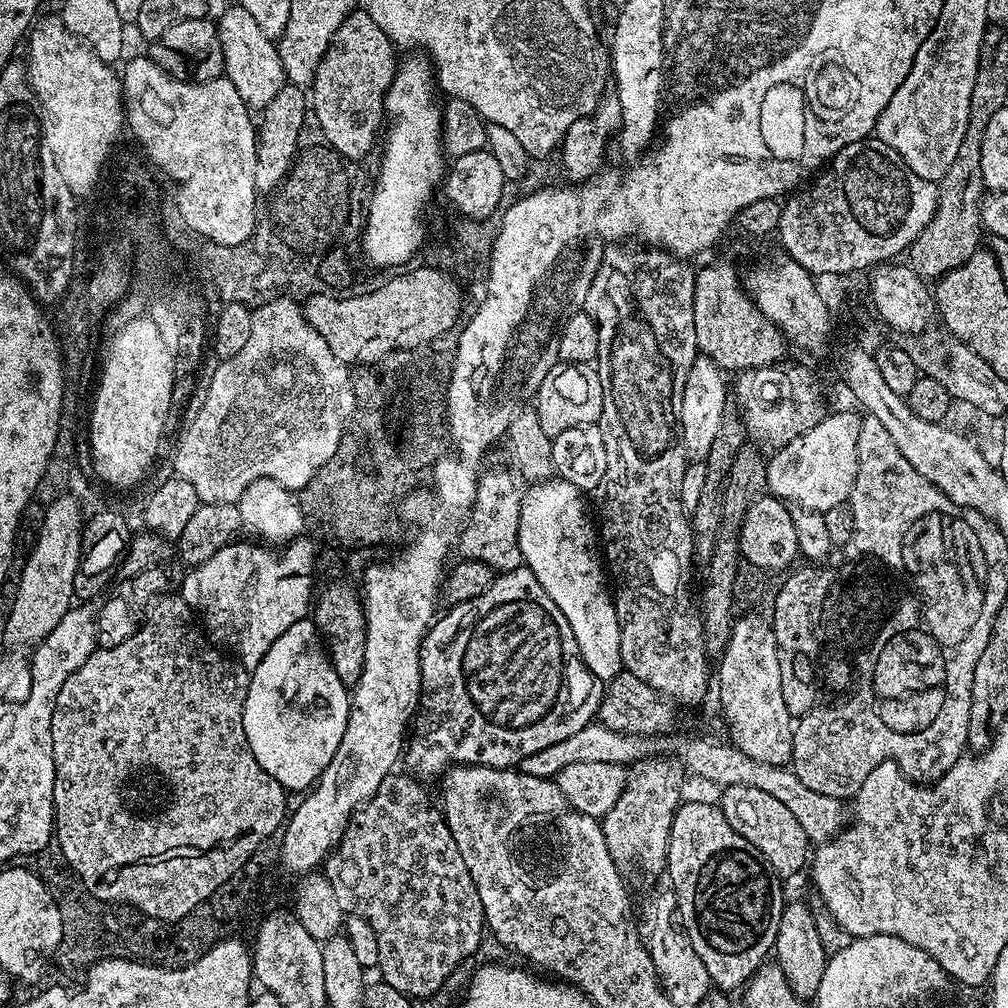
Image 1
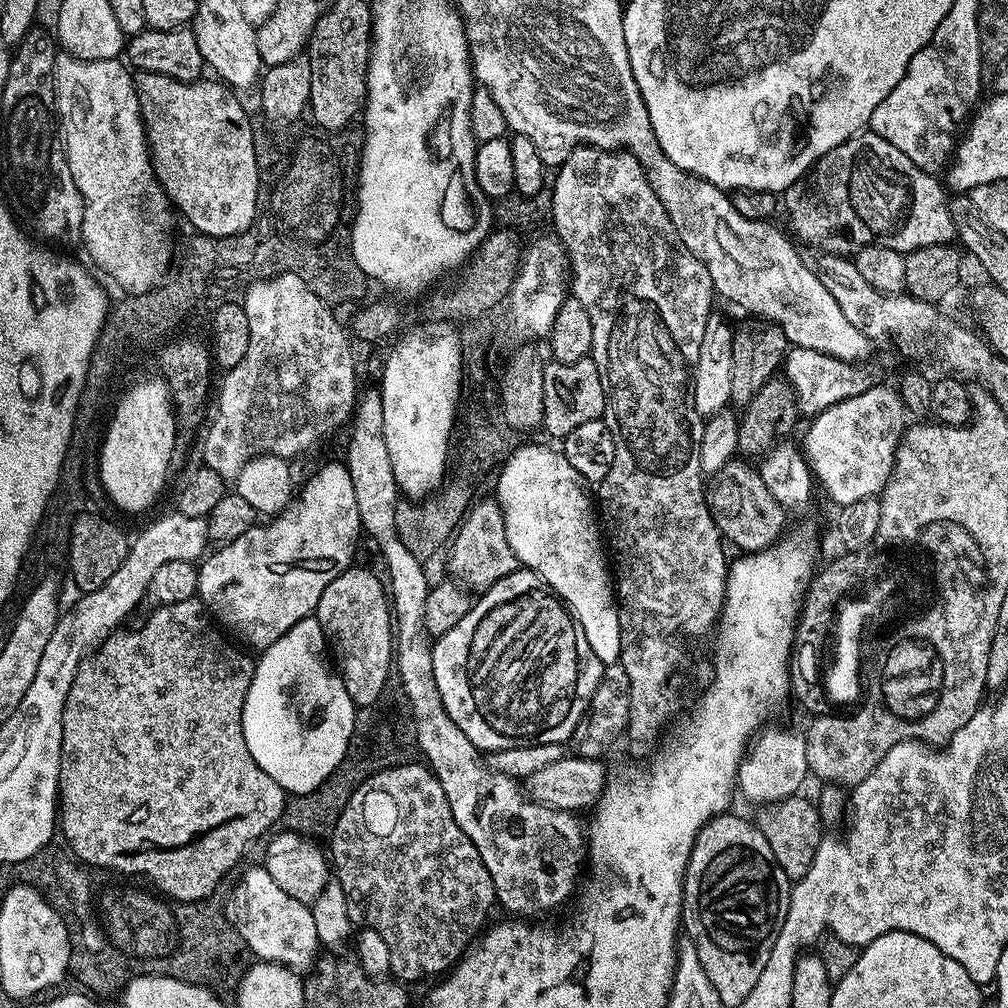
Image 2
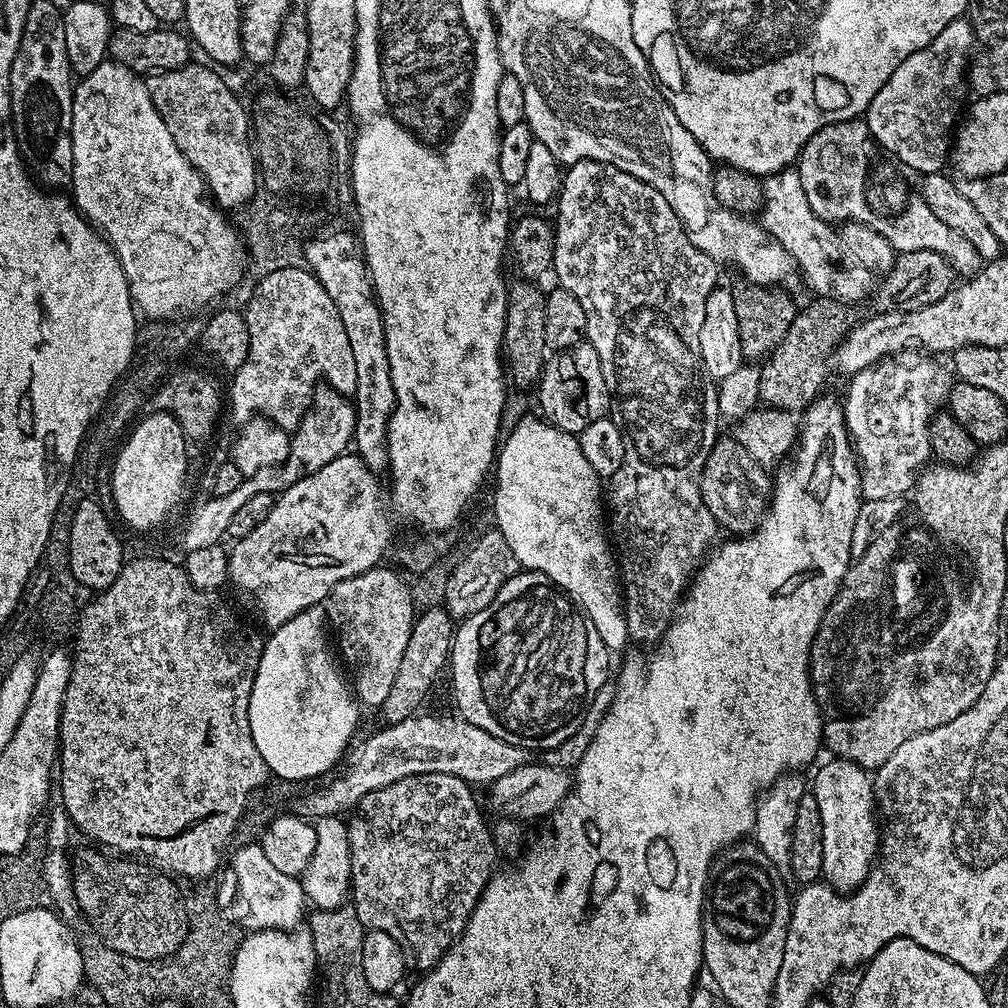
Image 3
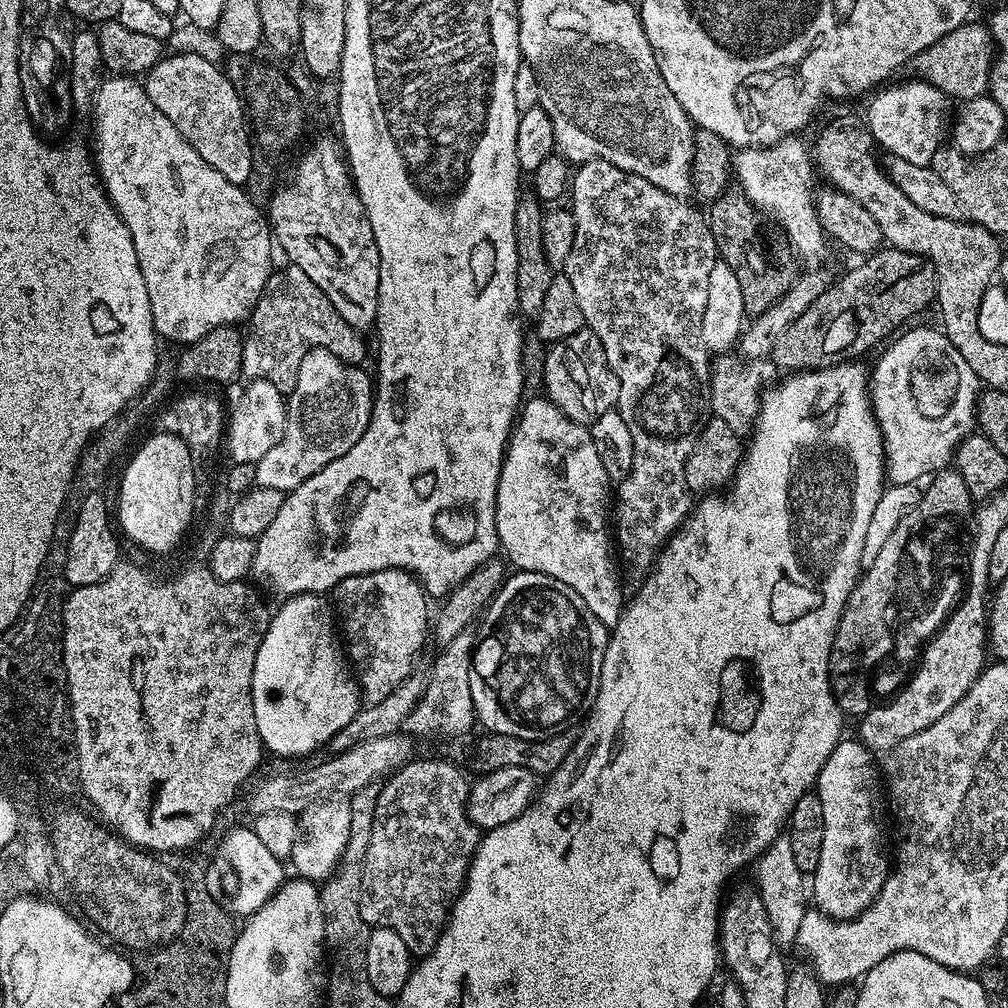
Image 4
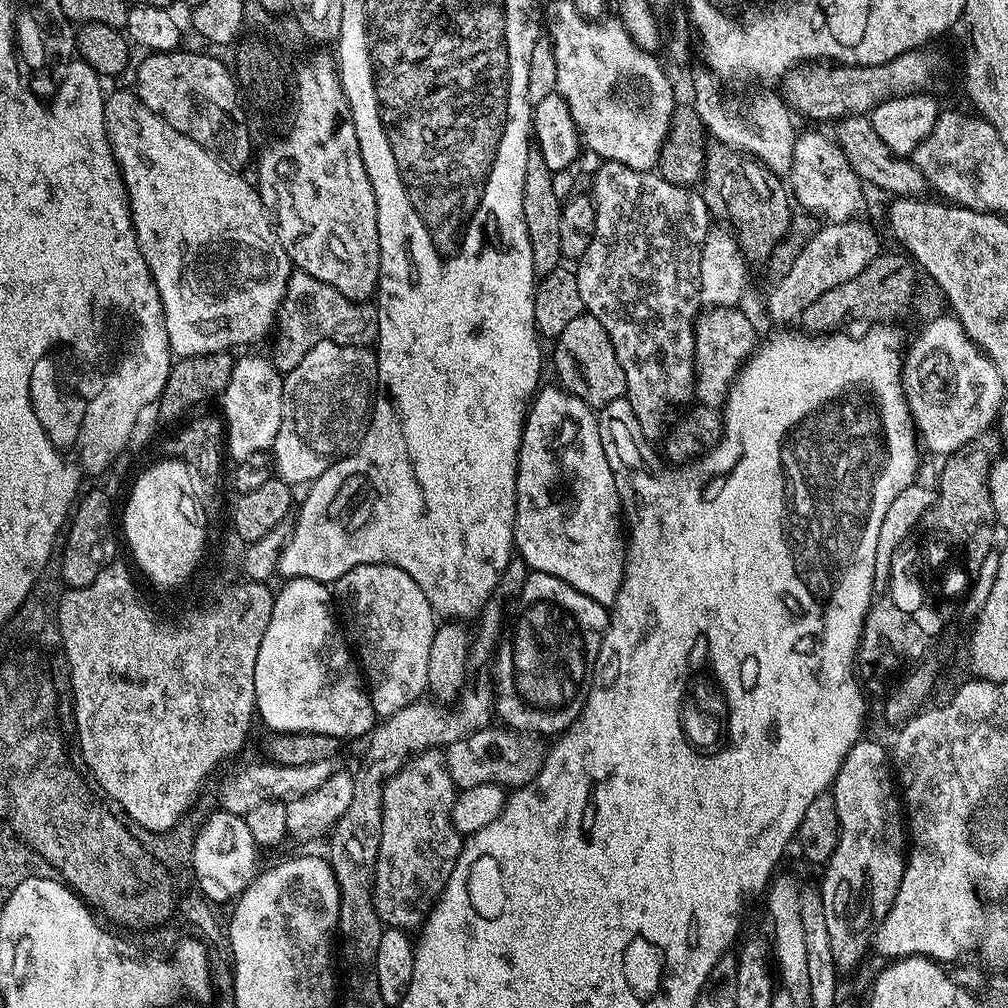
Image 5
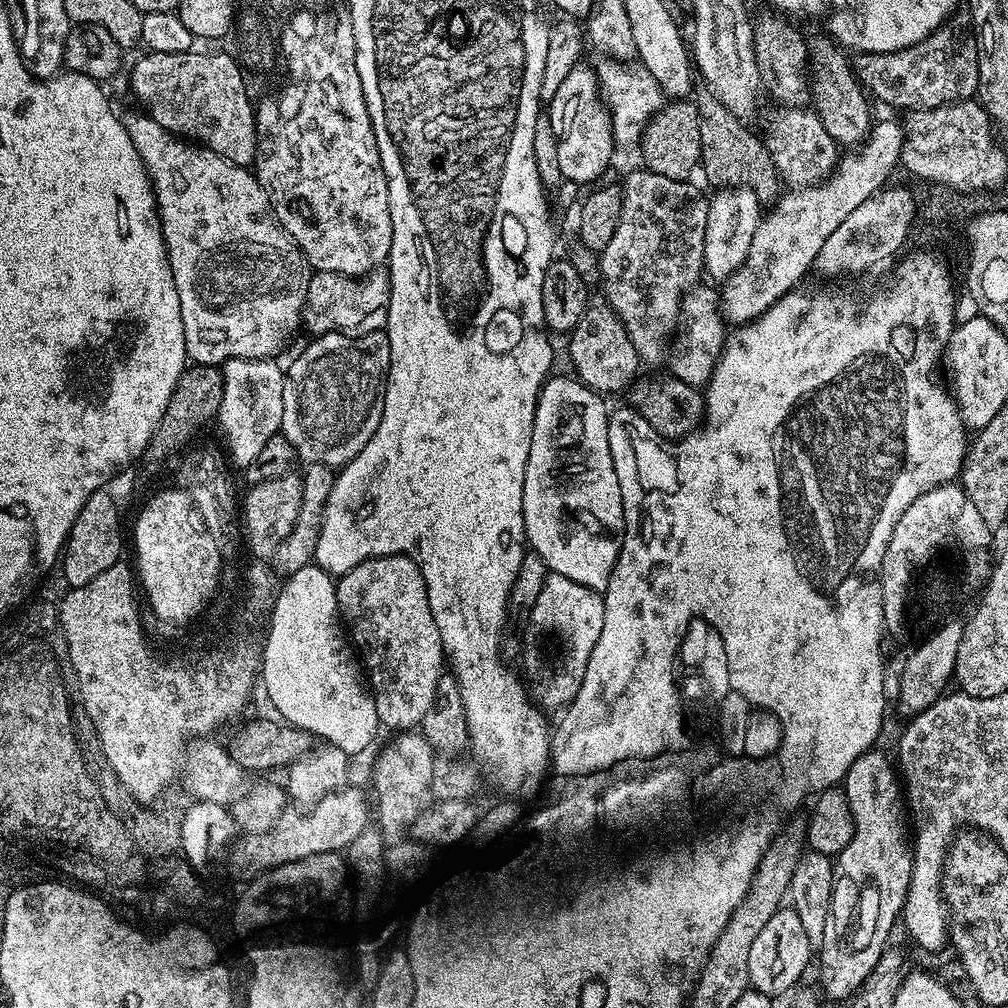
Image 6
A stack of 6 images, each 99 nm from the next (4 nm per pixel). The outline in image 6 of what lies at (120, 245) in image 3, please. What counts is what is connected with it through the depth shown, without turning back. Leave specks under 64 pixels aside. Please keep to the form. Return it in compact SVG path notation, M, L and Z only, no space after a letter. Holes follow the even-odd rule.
M140 110L135 111L123 113L124 129L126 134L130 134L130 142L134 144L134 150L138 150L144 168L148 172L148 179L152 181L152 194L156 197L156 211L160 213L164 246L168 250L168 265L172 268L174 286L178 290L178 302L182 306L182 330L188 351L187 359L197 364L220 366L225 360L267 360L279 357L278 336L292 336L296 332L296 327L301 327L302 324L304 300L308 296L307 283L310 279L309 273L304 273L310 268L308 260L280 227L272 206L268 202L268 192L248 168L240 168L226 158L222 158L217 152L212 152L208 148L197 146L187 139L167 132L162 126L158 126L158 122L154 122L152 116ZM295 276L300 284L292 284Z

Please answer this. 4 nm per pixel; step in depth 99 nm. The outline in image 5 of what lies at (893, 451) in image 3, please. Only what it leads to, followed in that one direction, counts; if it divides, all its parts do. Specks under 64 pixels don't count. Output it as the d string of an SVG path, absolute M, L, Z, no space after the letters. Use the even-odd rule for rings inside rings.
M951 314L932 320L920 332L902 360L900 382L904 386L904 398L908 401L908 415L914 421L918 440L939 458L947 458L966 446L971 440L979 440L988 427L997 423L1000 403L1006 398L1006 385L989 360L964 332L964 327Z

